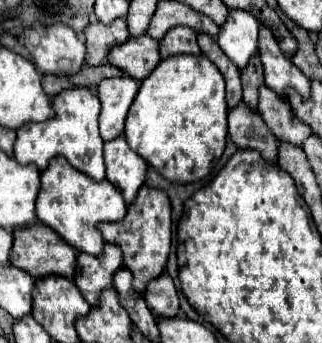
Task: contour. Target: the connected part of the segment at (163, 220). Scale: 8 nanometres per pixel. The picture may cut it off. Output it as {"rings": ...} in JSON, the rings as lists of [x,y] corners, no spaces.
{"rings":[[[140,188],[140,196],[136,196],[136,204],[128,208],[128,214],[122,222],[116,224],[100,224],[100,232],[106,242],[120,246],[124,252],[124,266],[130,268],[134,276],[134,290],[142,296],[146,292],[148,282],[156,280],[164,274],[168,254],[170,254],[170,202],[162,190],[156,188]]]}

